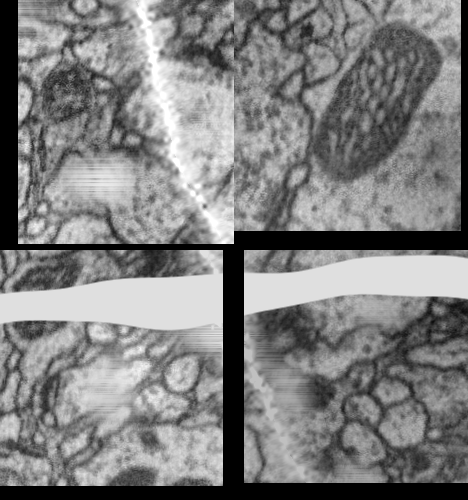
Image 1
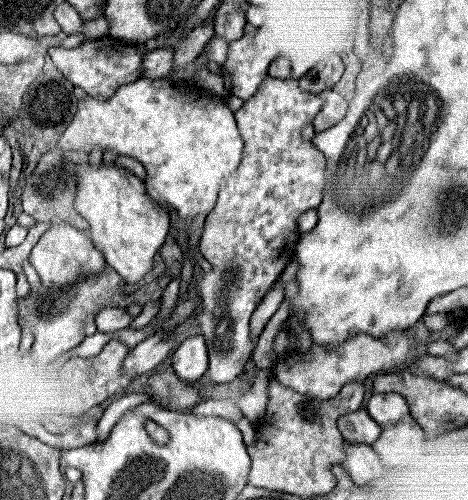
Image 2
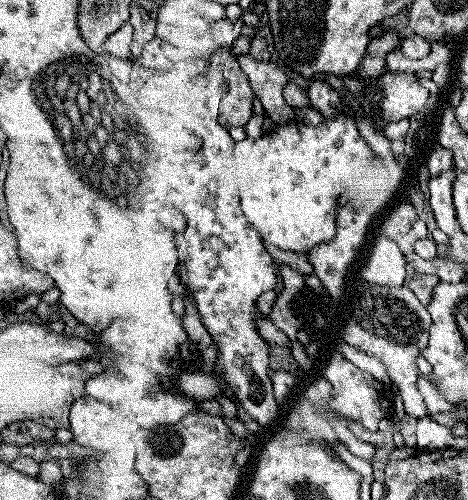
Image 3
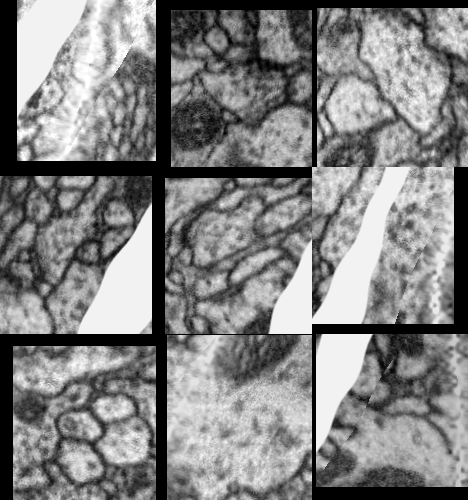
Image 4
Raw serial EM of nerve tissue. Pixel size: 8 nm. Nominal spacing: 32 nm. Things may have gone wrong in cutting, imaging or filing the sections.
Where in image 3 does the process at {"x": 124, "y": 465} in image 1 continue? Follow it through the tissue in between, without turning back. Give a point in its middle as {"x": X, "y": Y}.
{"x": 283, "y": 496}

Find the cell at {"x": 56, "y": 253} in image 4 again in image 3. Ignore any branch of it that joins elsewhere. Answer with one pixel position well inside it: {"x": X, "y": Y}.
{"x": 201, "y": 37}

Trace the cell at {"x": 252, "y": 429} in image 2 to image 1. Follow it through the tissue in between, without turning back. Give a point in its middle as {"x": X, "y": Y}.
{"x": 255, "y": 420}

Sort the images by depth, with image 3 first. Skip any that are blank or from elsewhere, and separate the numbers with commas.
3, 1, 4, 2

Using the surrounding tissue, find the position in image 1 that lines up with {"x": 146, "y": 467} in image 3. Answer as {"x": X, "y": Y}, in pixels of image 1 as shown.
{"x": 334, "y": 416}

